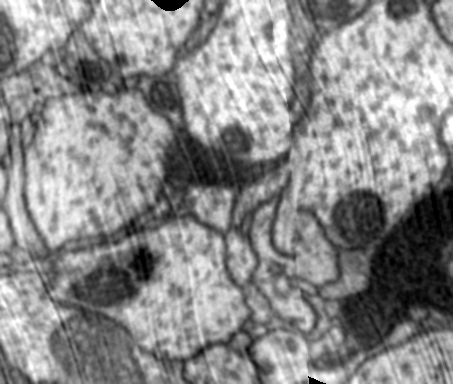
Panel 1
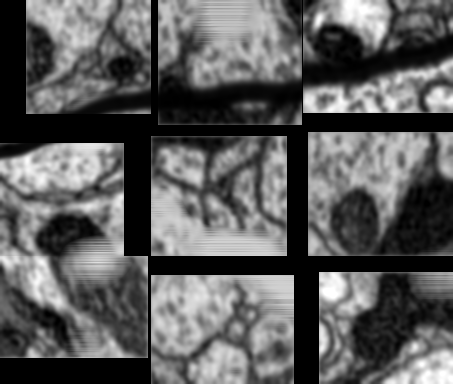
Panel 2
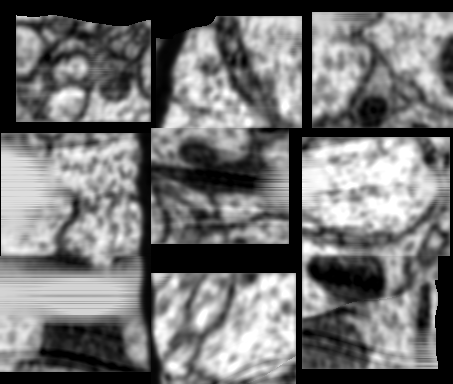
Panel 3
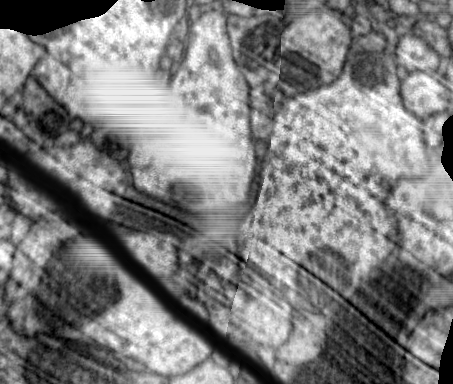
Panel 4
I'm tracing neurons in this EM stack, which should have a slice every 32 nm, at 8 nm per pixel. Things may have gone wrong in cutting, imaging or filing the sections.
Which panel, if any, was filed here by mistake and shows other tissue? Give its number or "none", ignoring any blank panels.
none

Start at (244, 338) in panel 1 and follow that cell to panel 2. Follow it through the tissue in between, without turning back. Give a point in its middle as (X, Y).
(237, 330)

